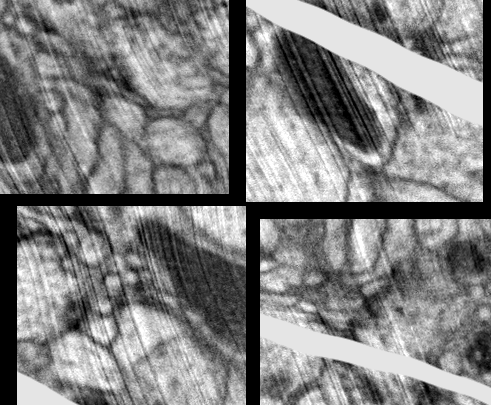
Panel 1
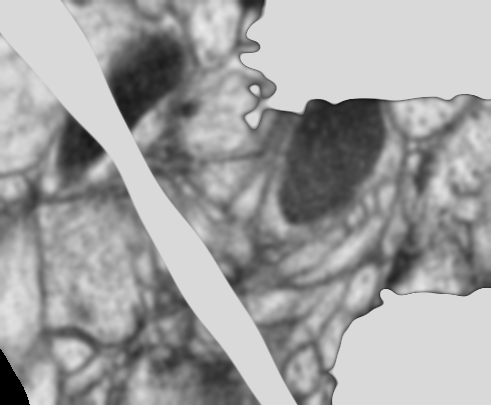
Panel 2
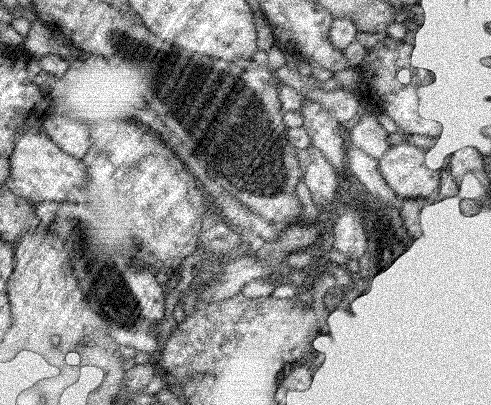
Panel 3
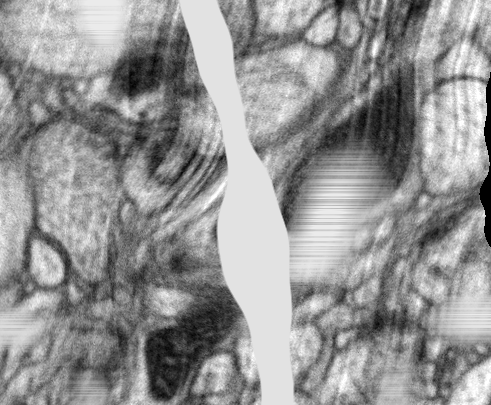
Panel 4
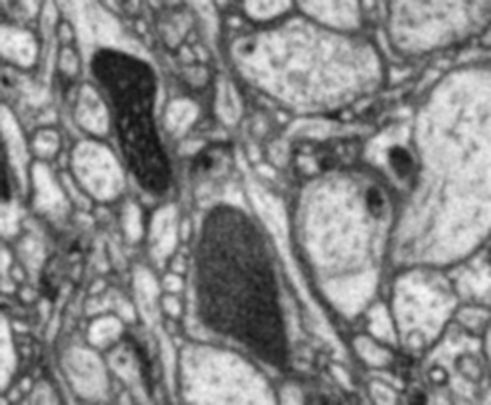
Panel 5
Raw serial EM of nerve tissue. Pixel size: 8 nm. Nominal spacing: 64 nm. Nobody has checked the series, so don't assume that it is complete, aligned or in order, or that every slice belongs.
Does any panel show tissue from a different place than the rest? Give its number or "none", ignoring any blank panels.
none

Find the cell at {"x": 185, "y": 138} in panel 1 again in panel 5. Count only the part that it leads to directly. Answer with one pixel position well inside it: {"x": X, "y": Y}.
{"x": 96, "y": 171}

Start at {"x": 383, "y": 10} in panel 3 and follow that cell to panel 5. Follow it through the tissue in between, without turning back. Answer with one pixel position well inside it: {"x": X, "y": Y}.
{"x": 87, "y": 379}

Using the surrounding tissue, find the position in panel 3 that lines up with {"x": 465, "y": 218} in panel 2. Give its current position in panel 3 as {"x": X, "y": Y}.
{"x": 353, "y": 33}

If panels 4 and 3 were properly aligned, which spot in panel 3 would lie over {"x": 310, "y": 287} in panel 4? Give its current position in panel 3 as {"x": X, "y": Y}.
{"x": 336, "y": 165}

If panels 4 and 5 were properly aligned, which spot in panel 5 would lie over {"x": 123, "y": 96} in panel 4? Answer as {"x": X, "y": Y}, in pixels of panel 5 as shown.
{"x": 388, "y": 143}

